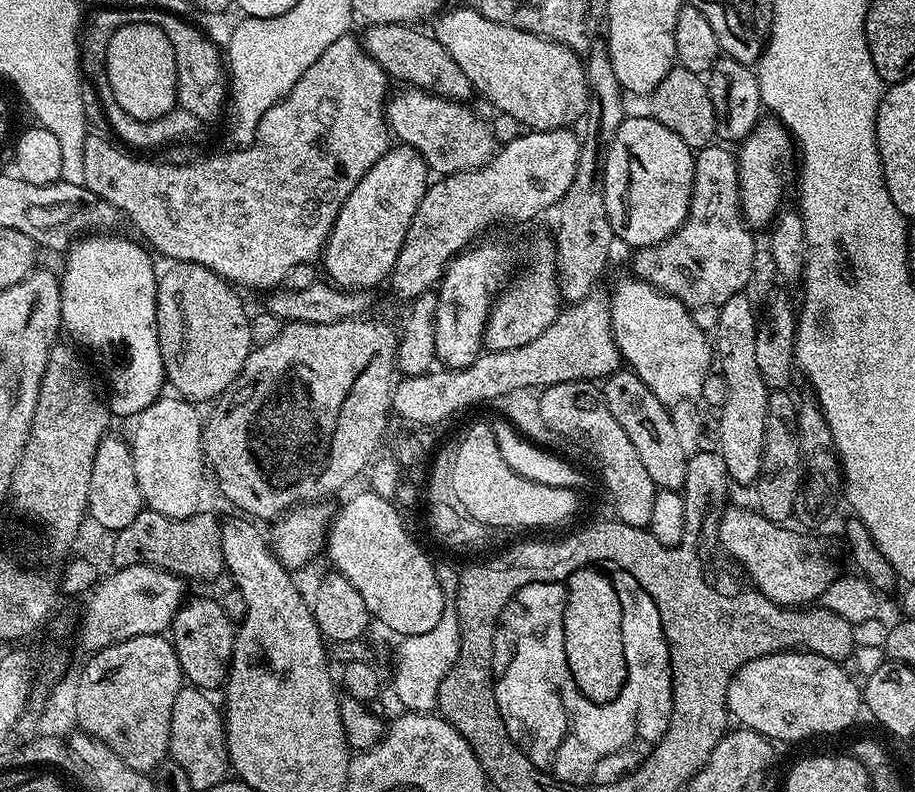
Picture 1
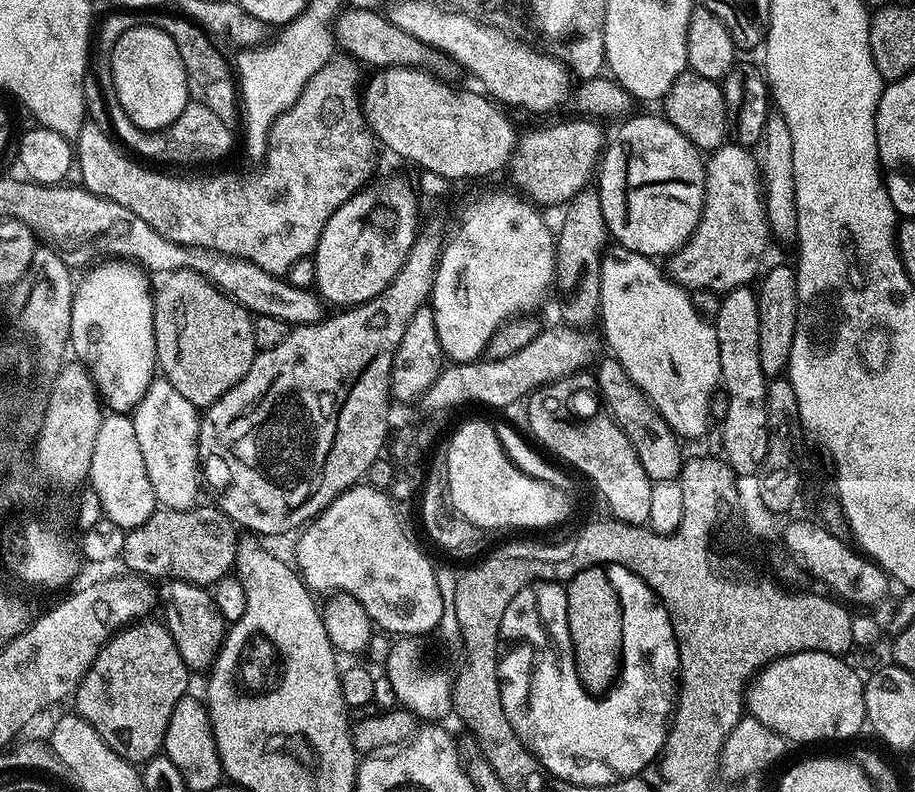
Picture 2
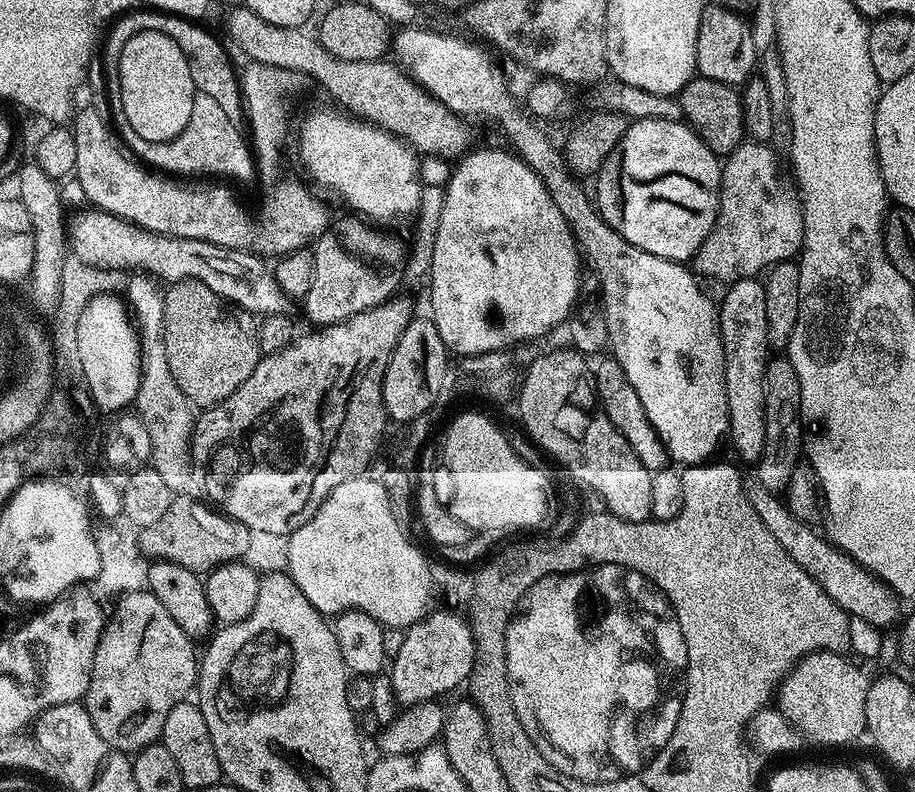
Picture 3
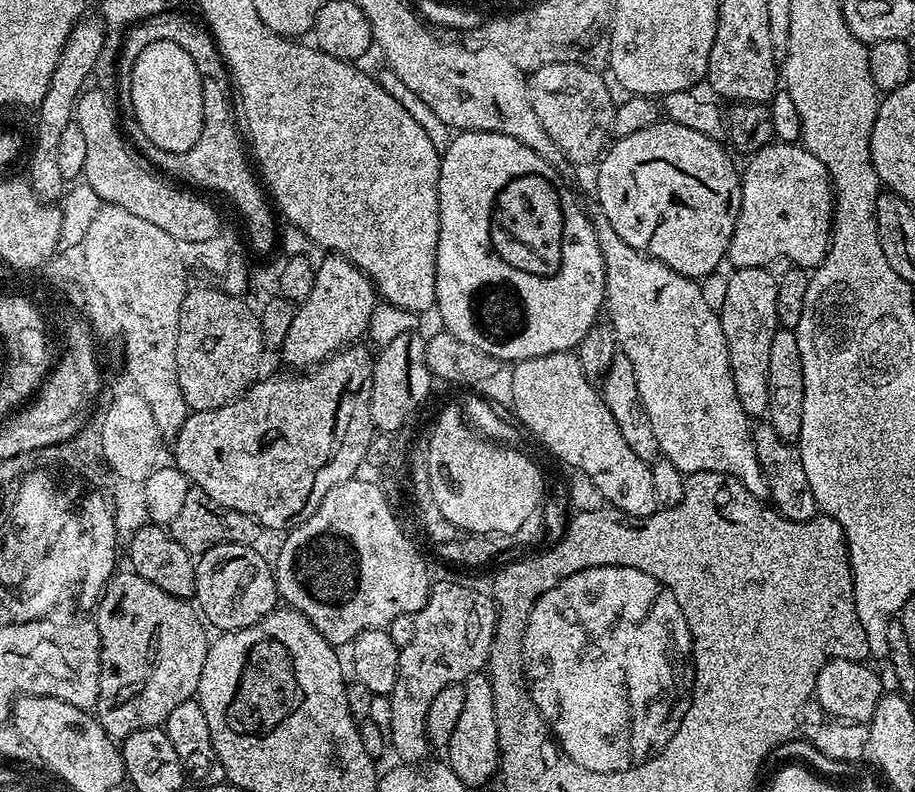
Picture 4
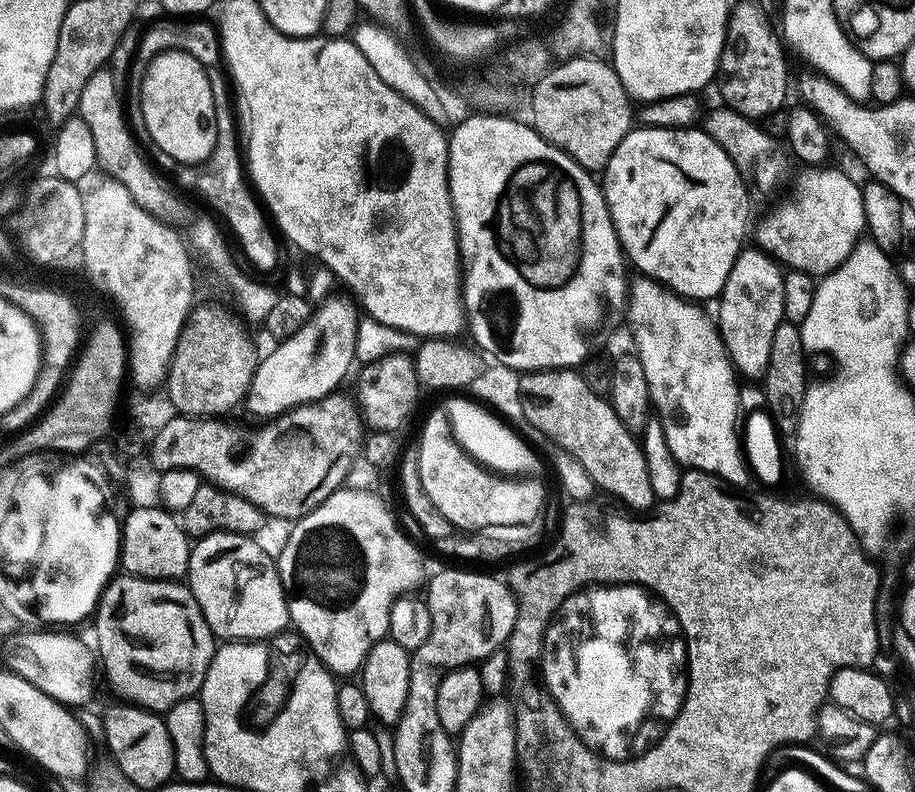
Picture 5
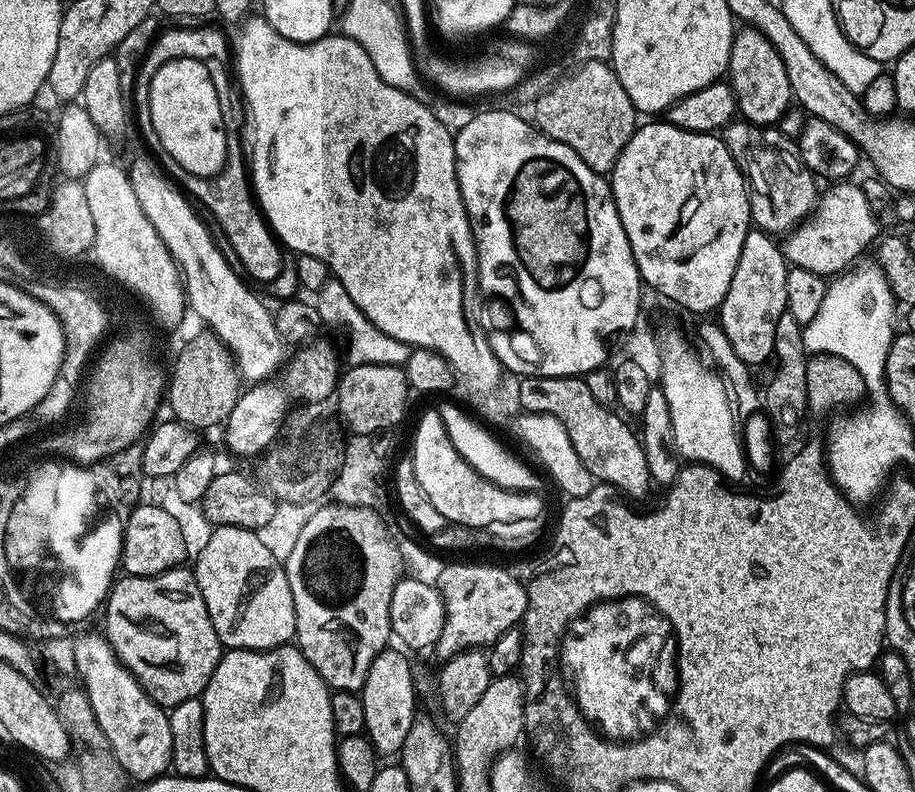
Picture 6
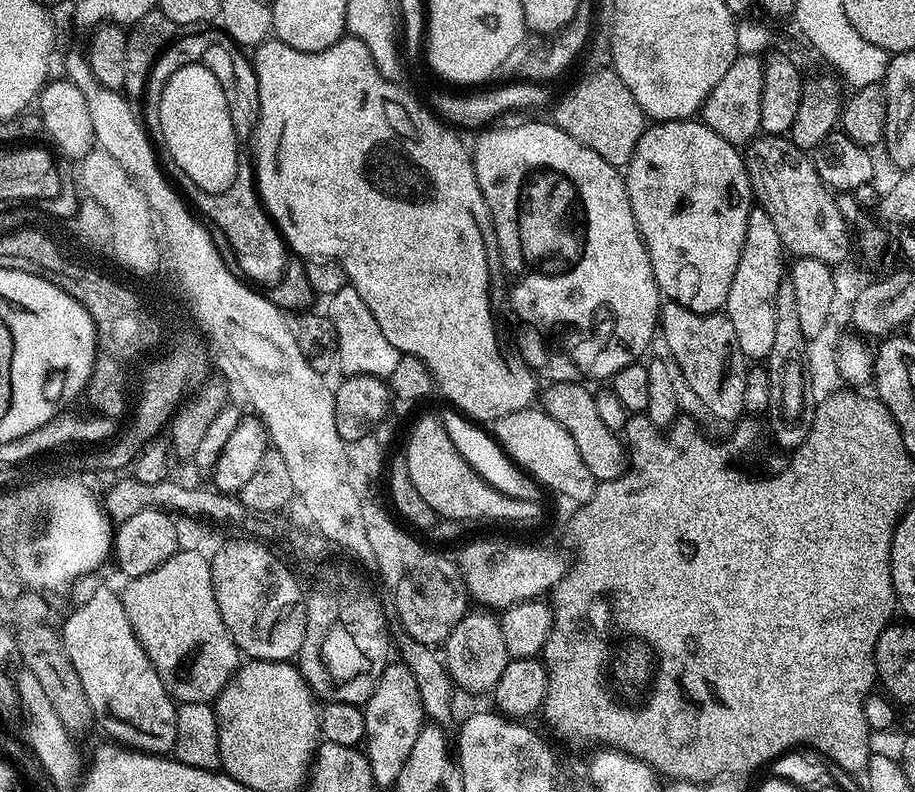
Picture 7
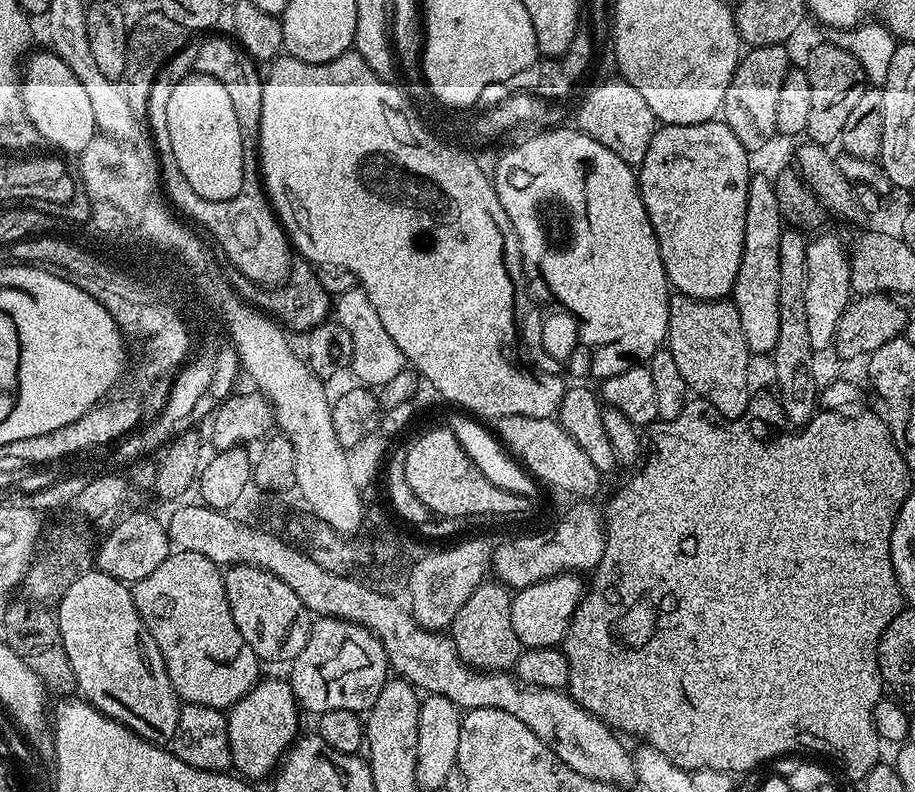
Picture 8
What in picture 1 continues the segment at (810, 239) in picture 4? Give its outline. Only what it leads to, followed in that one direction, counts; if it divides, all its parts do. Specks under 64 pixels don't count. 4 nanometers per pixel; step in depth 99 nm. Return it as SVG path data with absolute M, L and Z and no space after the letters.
M713 142L707 148L699 149L694 166L694 182L688 214L680 227L672 235L649 248L638 248L631 253L632 268L637 277L647 284L665 292L668 296L678 298L690 310L712 308L726 303L731 296L739 296L745 291L747 279L750 278L751 262L758 244L752 241L750 228L741 215L739 198L739 170L737 157L726 149L719 148Z

